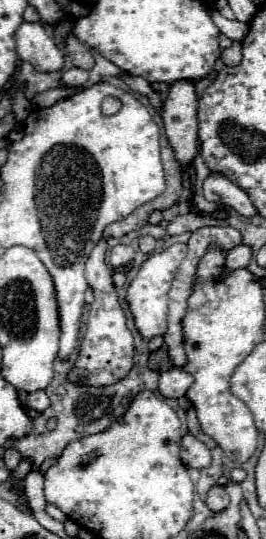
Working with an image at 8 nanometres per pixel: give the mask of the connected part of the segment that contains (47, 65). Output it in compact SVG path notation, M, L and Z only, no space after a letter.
M20 23L16 29L16 53L22 61L32 63L38 71L60 71L64 67L64 55L46 33L42 23Z

